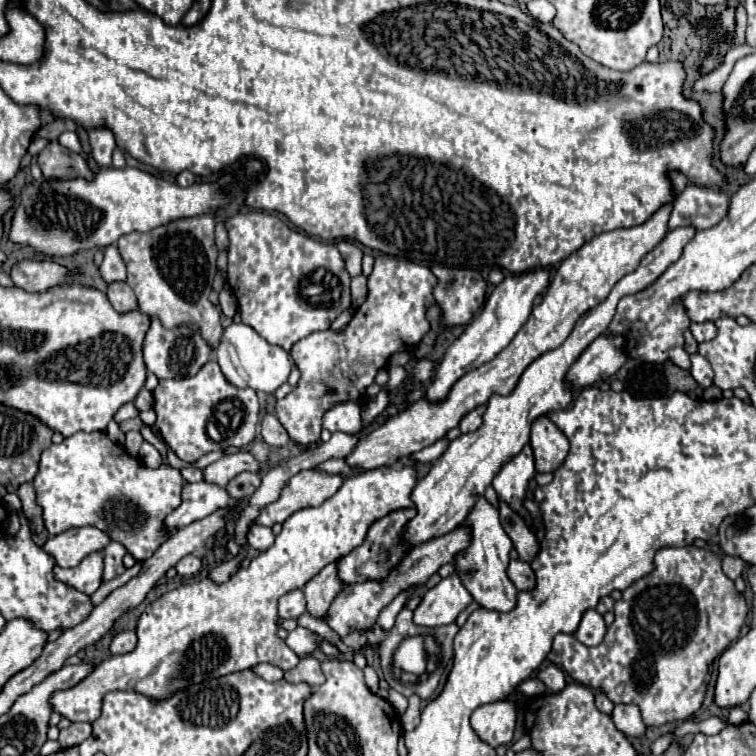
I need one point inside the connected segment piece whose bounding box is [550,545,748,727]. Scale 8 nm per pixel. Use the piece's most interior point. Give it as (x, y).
(670, 625)

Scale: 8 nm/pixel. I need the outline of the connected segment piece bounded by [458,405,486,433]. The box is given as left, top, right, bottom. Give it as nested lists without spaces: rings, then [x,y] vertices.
[[[480,405],[480,407],[476,407],[476,409],[472,409],[468,415],[464,415],[464,419],[460,421],[460,431],[462,433],[472,433],[472,431],[476,431],[480,425],[482,425],[482,417],[484,417],[484,411],[486,411],[486,407],[484,405]]]

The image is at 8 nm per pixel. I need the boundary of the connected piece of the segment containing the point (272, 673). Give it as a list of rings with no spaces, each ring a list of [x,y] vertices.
[[[258,663],[258,667],[254,667],[252,671],[254,671],[258,677],[266,679],[266,681],[280,681],[282,675],[284,675],[282,669],[278,669],[278,667],[270,665],[270,663]]]

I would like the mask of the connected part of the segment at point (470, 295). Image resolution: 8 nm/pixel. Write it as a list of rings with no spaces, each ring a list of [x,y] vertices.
[[[442,265],[432,267],[432,273],[438,279],[432,295],[440,307],[440,327],[452,329],[456,325],[468,325],[484,303],[486,281],[482,279],[482,275],[478,271],[470,271],[470,269],[462,269],[462,267],[442,267]]]

